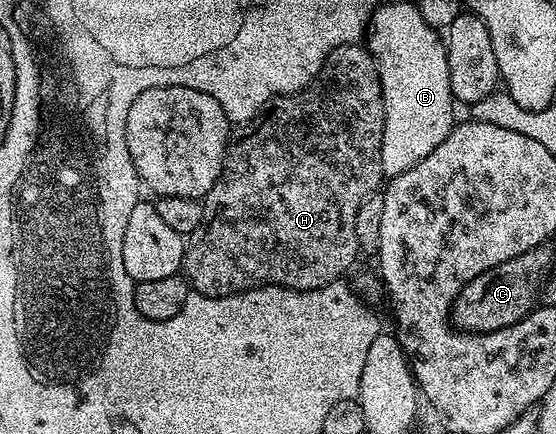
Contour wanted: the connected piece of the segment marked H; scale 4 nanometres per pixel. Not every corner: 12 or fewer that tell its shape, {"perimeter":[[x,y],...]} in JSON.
{"perimeter":[[367,46],[228,136],[191,290],[343,280],[381,190]]}

